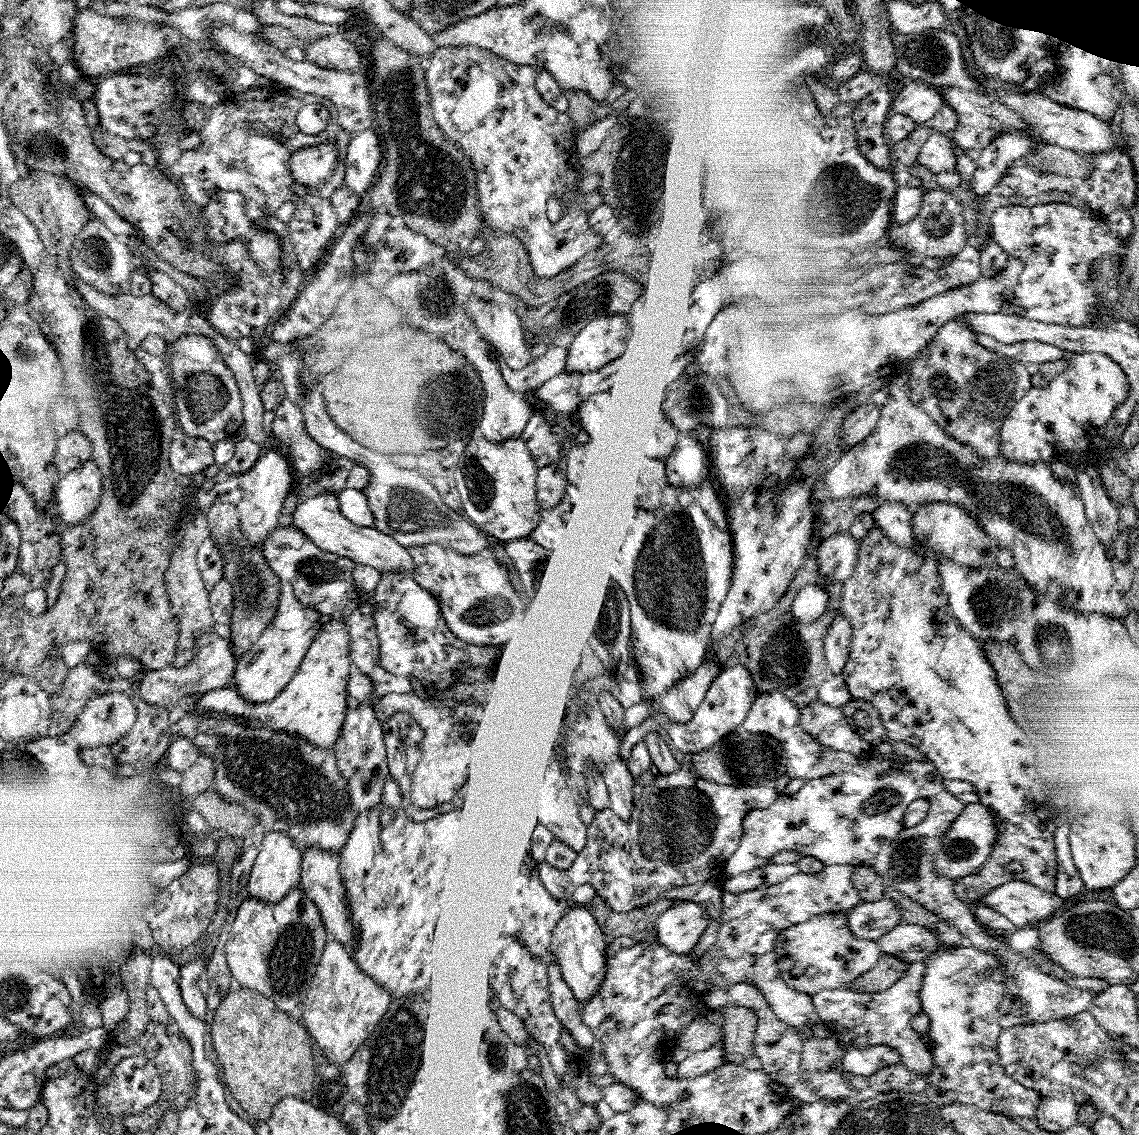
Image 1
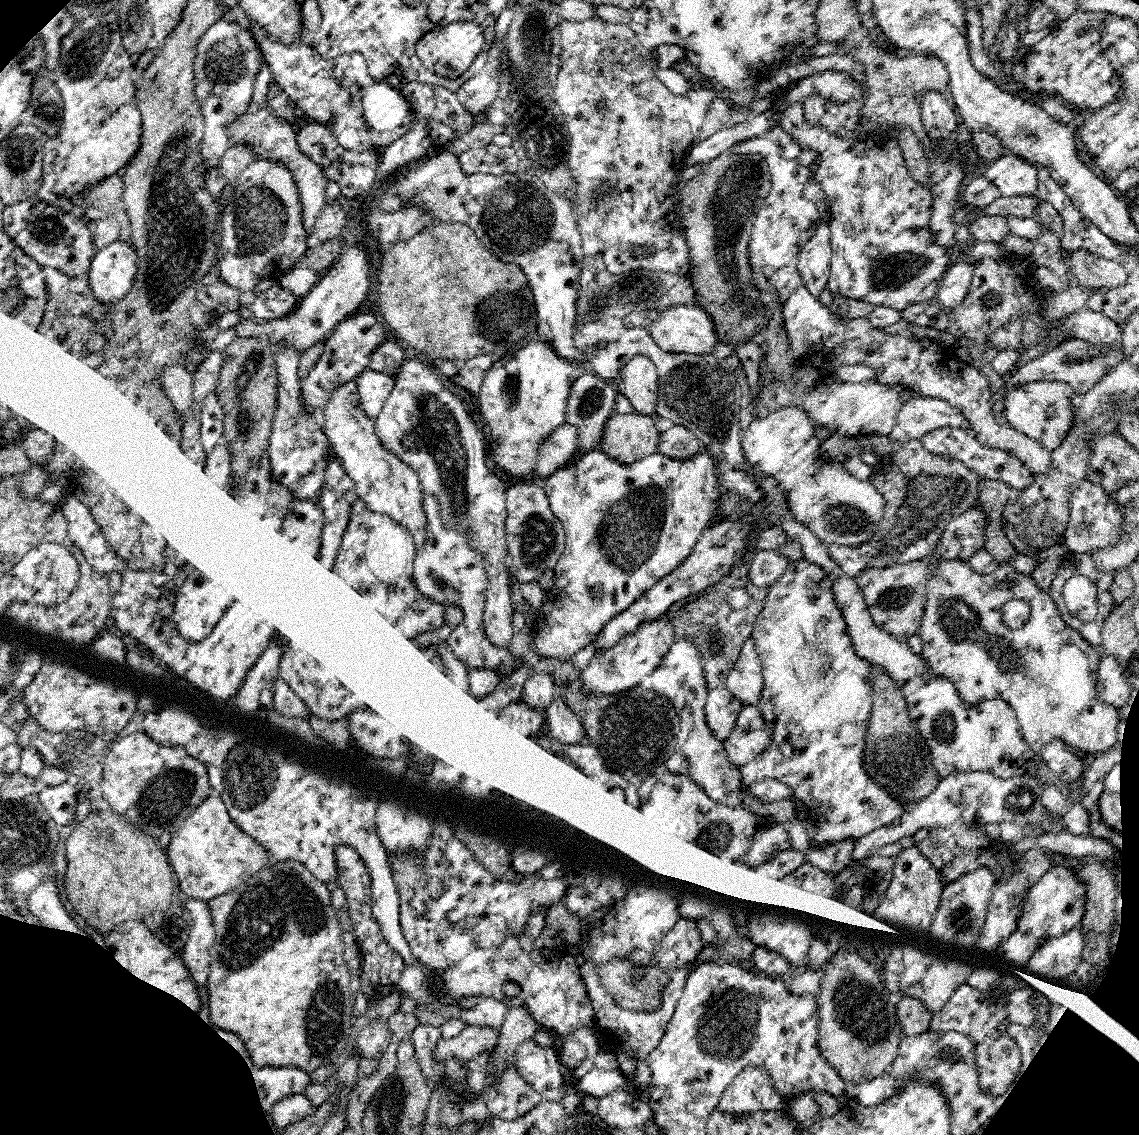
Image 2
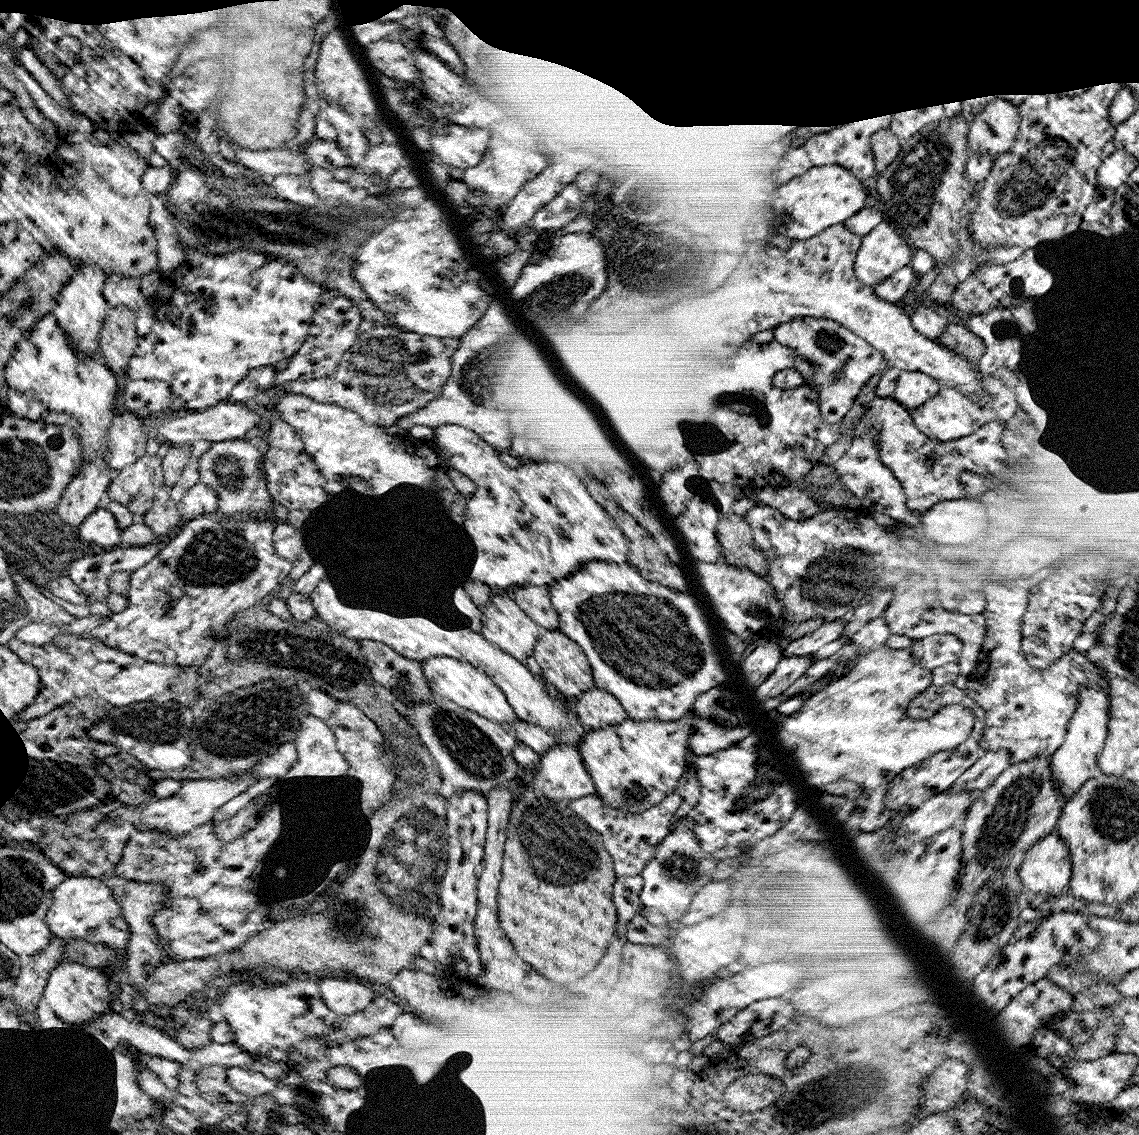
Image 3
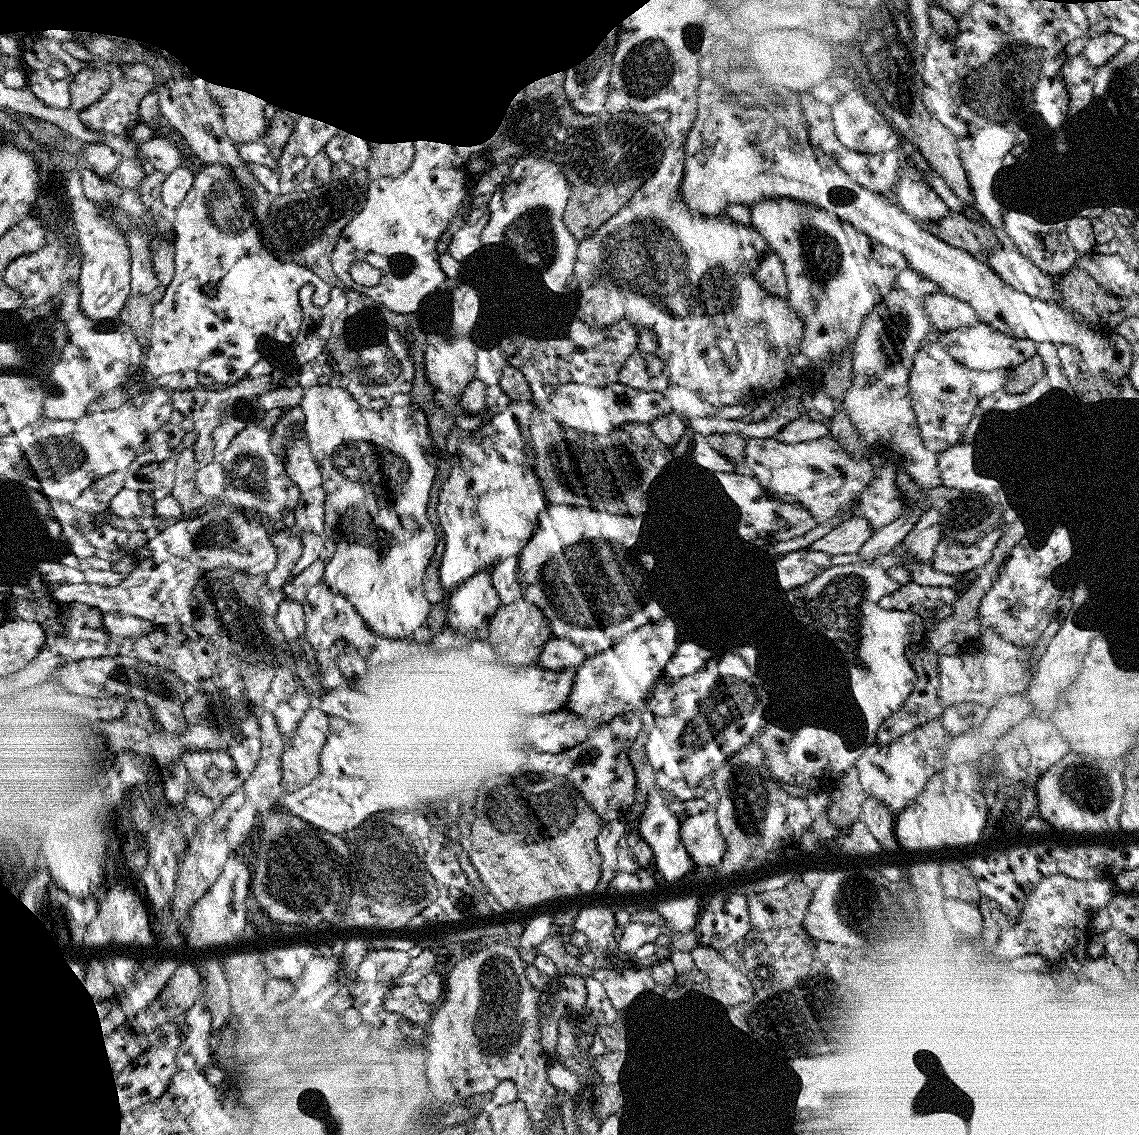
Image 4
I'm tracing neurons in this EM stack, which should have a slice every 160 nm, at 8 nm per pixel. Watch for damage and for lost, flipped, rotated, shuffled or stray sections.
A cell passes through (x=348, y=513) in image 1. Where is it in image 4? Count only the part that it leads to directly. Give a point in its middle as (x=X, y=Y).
(x=704, y=840)

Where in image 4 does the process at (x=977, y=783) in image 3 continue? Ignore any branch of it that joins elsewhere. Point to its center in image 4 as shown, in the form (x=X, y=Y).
(x=964, y=717)

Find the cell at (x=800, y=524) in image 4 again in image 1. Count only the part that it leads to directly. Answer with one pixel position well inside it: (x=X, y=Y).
(x=721, y=713)

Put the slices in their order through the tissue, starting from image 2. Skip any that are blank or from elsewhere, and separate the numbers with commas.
2, 1, 3, 4

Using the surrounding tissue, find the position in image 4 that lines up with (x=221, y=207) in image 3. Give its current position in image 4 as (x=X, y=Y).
(x=209, y=215)

